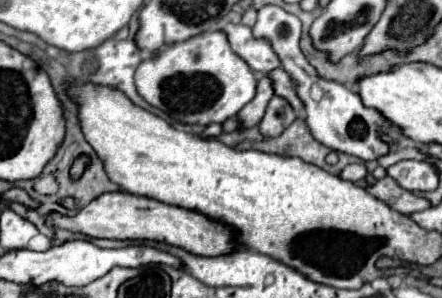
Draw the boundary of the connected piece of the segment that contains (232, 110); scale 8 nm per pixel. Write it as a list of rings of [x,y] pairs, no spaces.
[[[222,30],[198,34],[184,42],[160,48],[152,58],[138,64],[134,82],[138,94],[148,104],[164,110],[180,122],[202,128],[236,116],[256,94],[254,72],[230,48]]]

